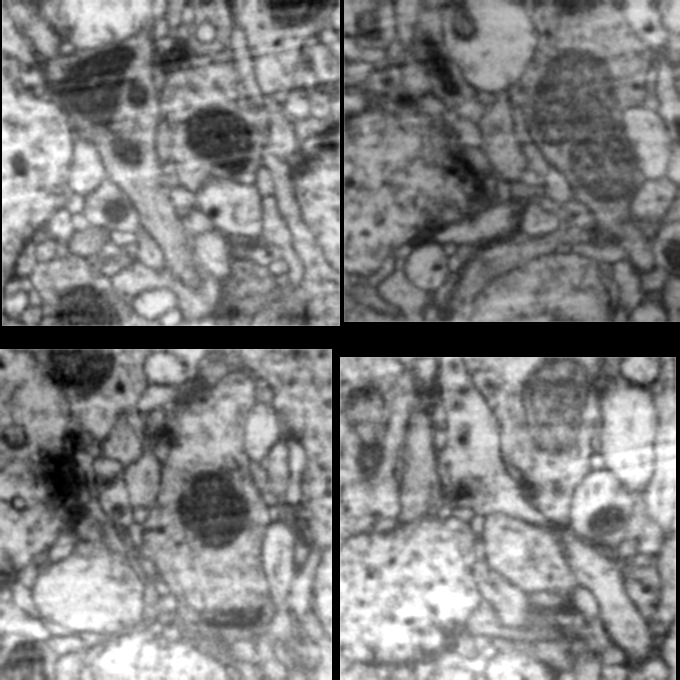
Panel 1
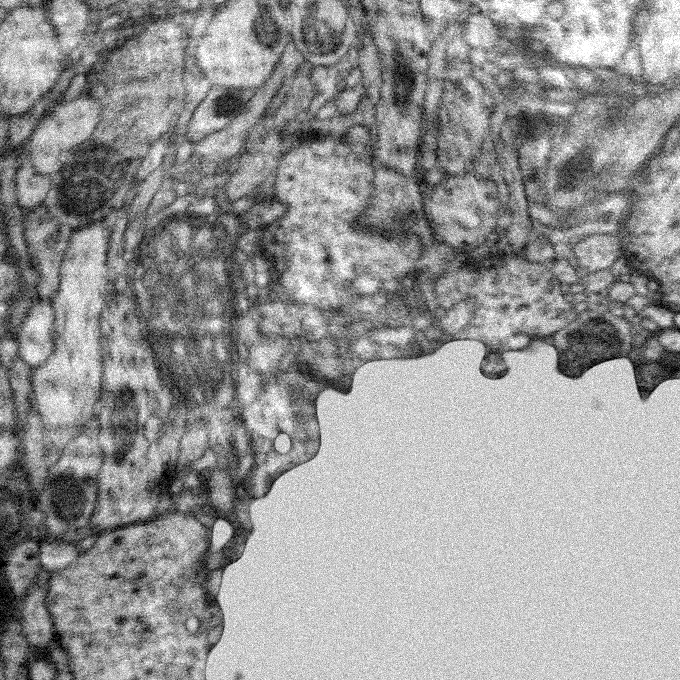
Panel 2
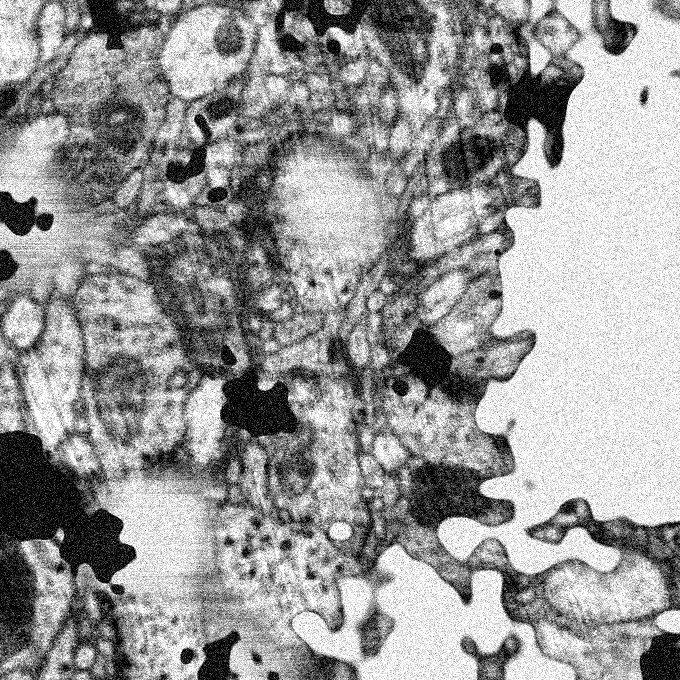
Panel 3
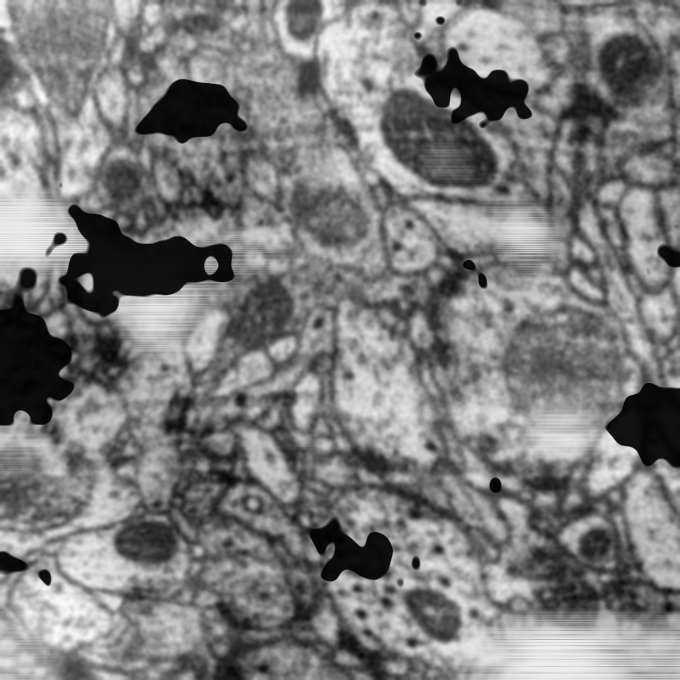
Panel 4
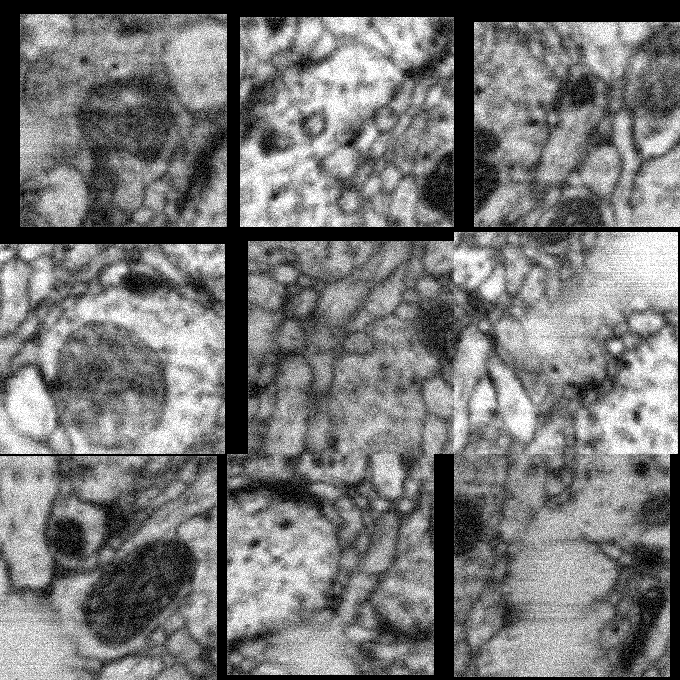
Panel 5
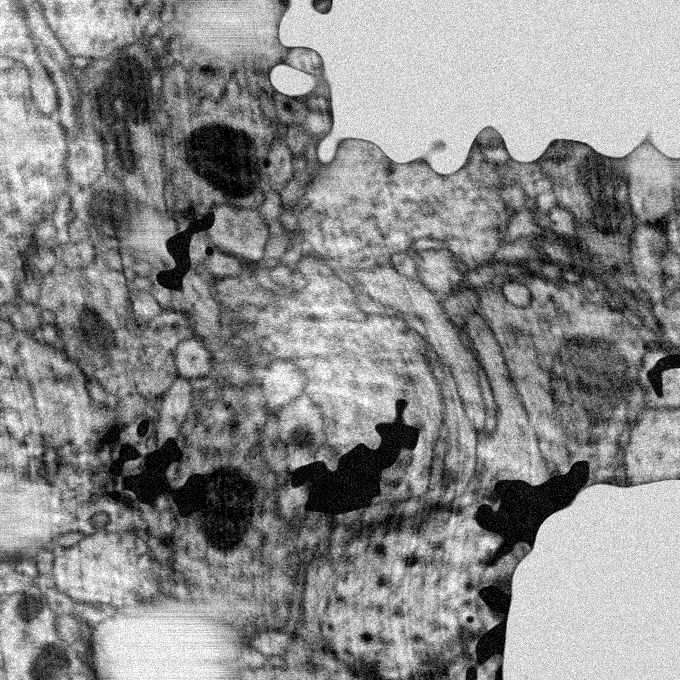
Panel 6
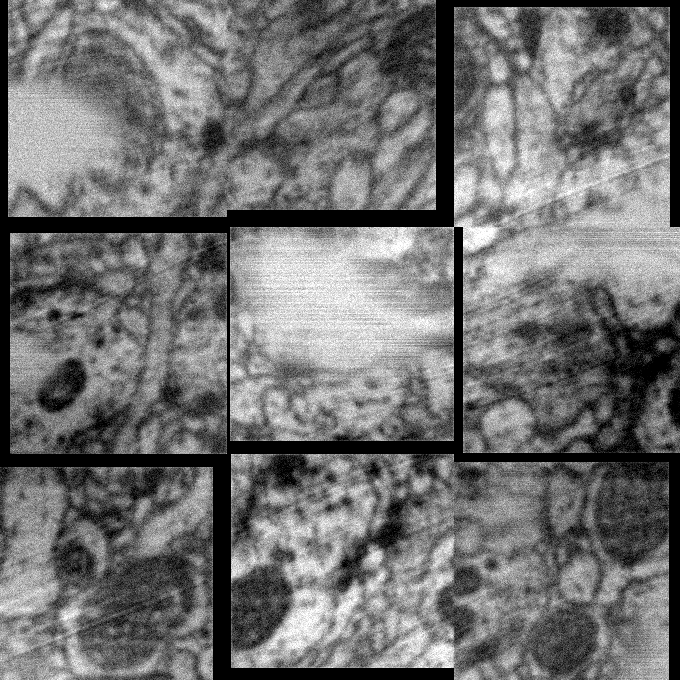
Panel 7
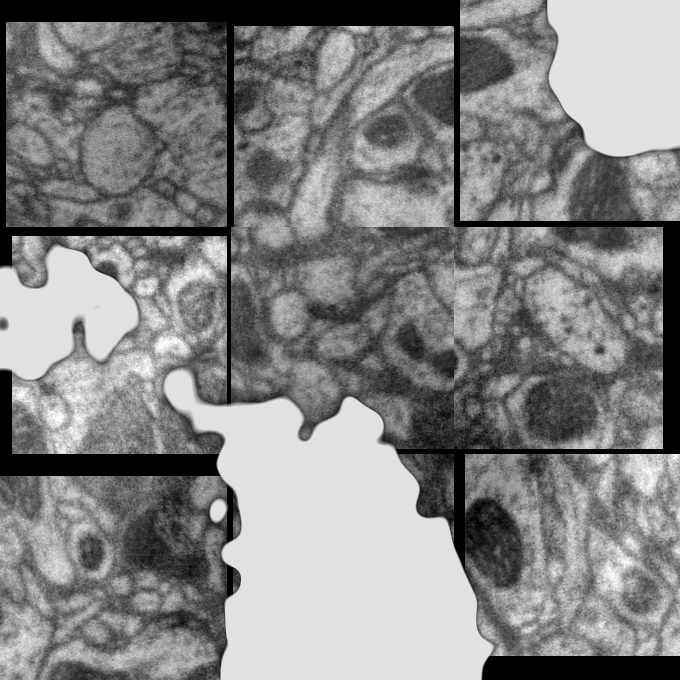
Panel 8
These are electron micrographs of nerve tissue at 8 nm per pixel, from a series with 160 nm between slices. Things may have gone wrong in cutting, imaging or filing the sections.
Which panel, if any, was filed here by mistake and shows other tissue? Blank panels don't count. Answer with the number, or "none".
8

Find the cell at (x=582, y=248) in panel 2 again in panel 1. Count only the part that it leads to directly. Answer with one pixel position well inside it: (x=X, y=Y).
(x=86, y=171)

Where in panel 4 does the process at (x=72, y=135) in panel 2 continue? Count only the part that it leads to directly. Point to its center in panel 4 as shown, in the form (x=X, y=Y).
(x=648, y=254)

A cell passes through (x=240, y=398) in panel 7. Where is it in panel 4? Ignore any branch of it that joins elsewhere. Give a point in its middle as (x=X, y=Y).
(x=168, y=630)

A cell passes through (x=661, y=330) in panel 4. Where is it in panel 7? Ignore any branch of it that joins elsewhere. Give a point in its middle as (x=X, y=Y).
(x=39, y=4)

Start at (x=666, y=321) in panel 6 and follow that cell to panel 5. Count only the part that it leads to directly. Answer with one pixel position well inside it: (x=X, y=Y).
(x=15, y=276)

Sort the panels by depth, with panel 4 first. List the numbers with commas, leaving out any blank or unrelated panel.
4, 7, 5, 6, 1, 3, 2

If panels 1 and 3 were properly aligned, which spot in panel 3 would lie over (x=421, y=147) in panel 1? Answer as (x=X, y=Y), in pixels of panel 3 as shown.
(x=263, y=163)

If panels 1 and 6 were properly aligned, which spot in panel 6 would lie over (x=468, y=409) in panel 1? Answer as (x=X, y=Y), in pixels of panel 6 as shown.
(x=508, y=396)

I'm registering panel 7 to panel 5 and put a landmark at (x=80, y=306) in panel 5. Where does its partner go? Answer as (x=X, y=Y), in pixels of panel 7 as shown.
(x=87, y=18)

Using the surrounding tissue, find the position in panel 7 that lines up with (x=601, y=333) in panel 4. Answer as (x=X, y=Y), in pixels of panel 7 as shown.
(x=85, y=46)

